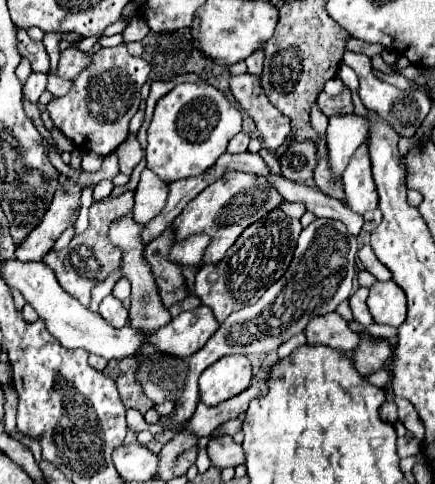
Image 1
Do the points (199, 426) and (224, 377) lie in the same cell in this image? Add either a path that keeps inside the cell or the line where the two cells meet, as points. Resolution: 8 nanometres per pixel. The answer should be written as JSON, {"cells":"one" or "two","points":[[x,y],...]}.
{"cells":"two","points":[[200,401],[206,405],[223,403],[225,400],[238,396],[252,382]]}

